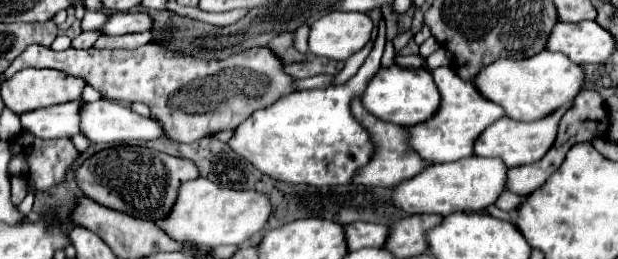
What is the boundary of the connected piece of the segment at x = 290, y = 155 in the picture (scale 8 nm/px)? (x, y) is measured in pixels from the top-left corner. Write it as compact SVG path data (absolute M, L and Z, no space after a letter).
M385 25L379 27L379 37L375 41L373 51L361 65L361 69L343 85L333 85L327 89L311 89L311 91L297 91L287 97L281 97L277 103L273 103L267 109L255 111L245 123L241 123L235 131L235 137L229 141L229 147L245 157L251 165L255 165L261 173L285 181L285 183L297 183L297 185L313 185L313 187L323 187L323 185L347 185L351 183L353 175L373 159L377 145L373 145L373 139L369 131L353 117L351 113L351 99L363 95L367 89L369 79L375 75L379 69L379 61L385 49Z

